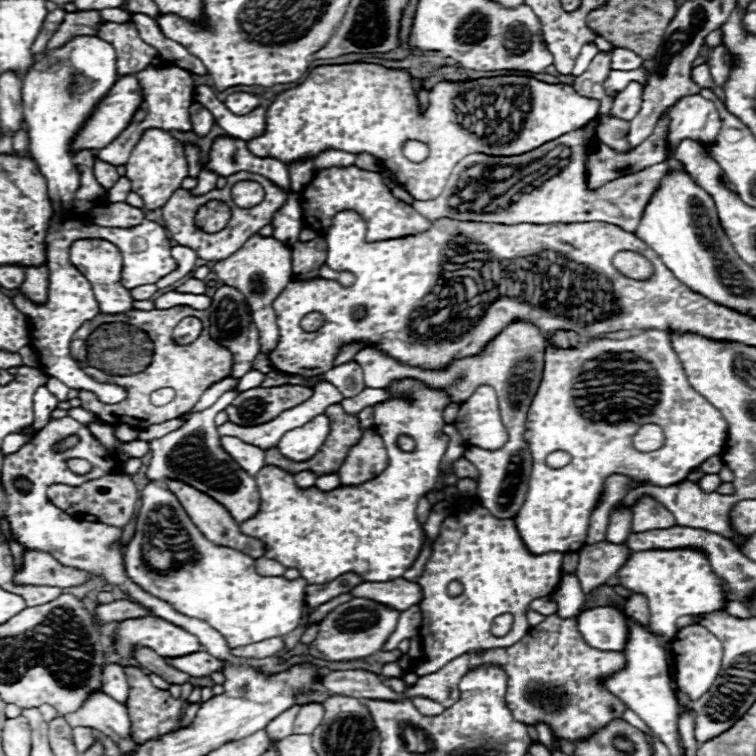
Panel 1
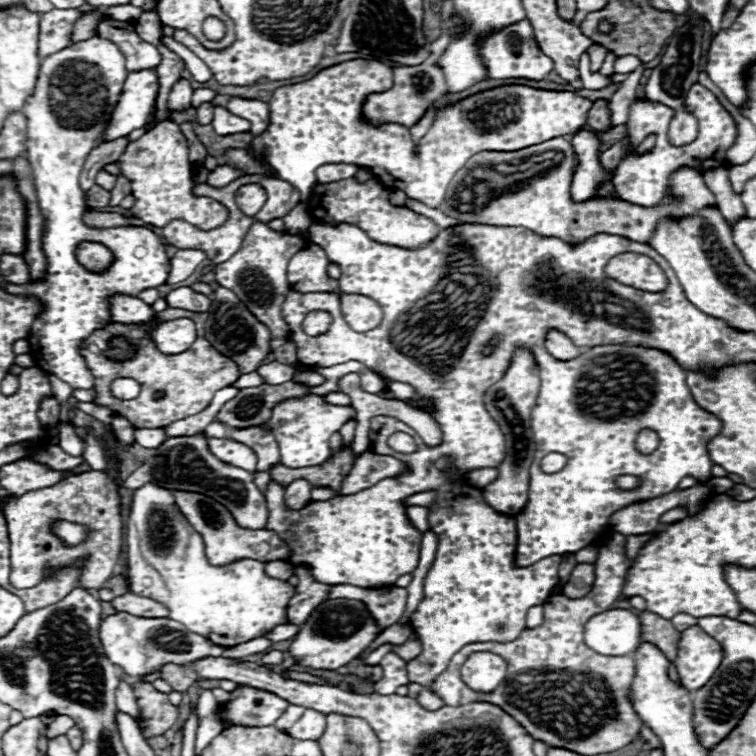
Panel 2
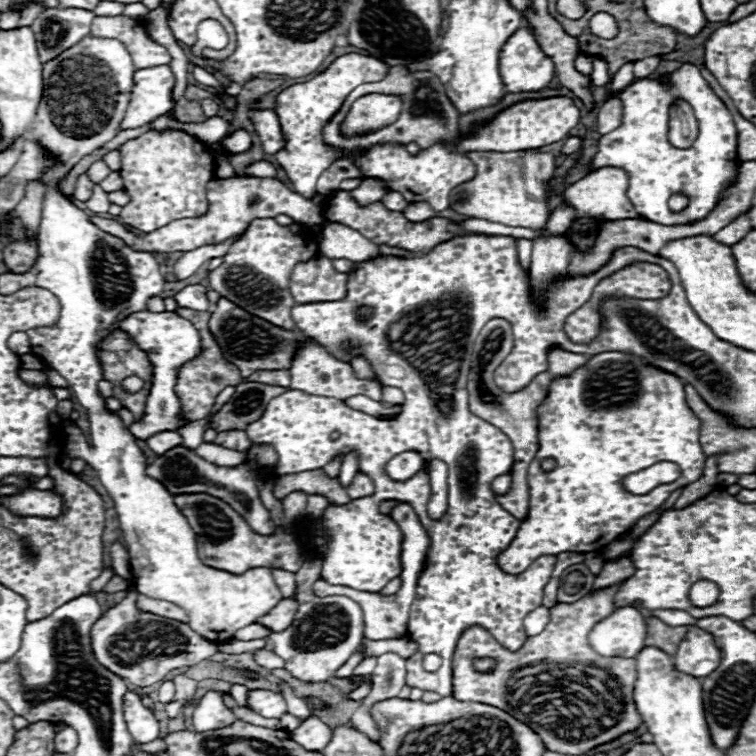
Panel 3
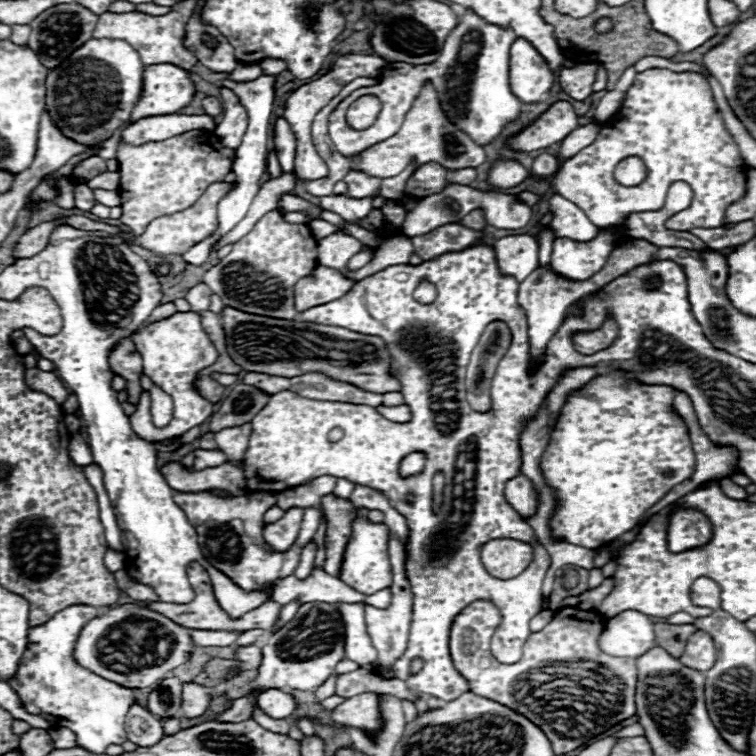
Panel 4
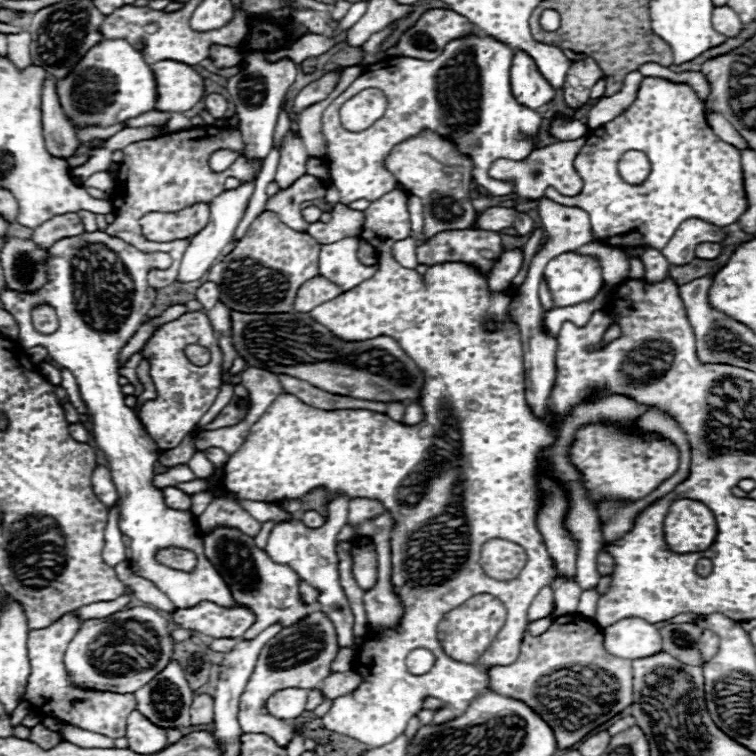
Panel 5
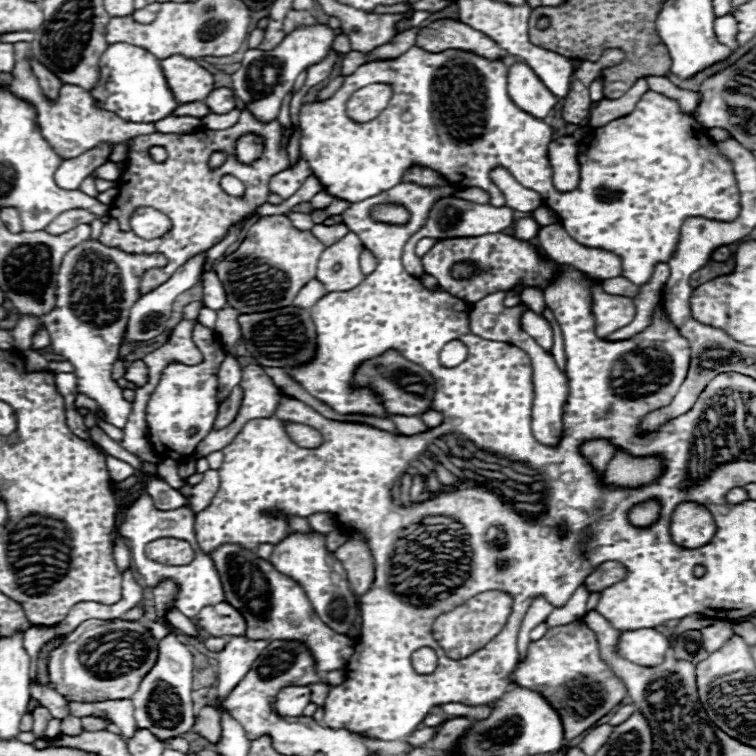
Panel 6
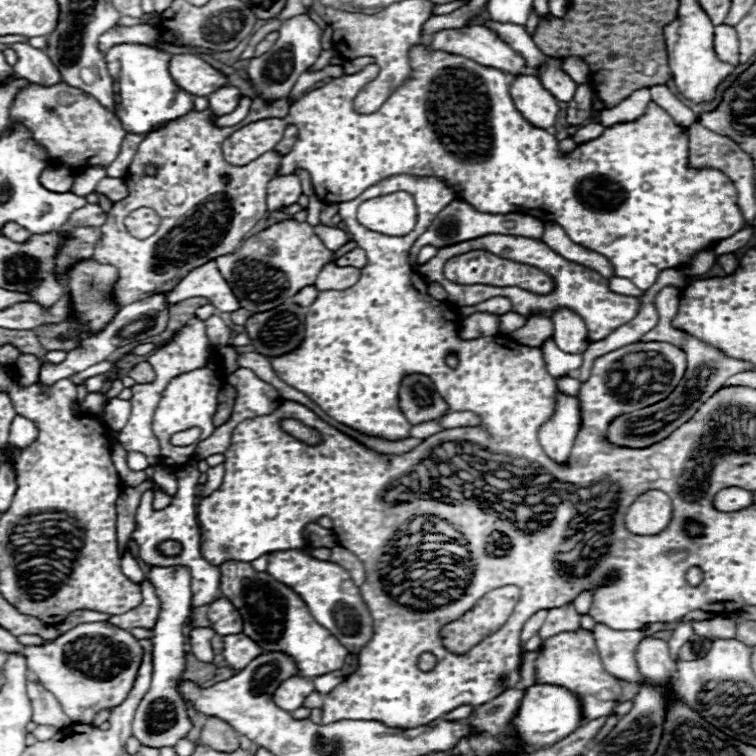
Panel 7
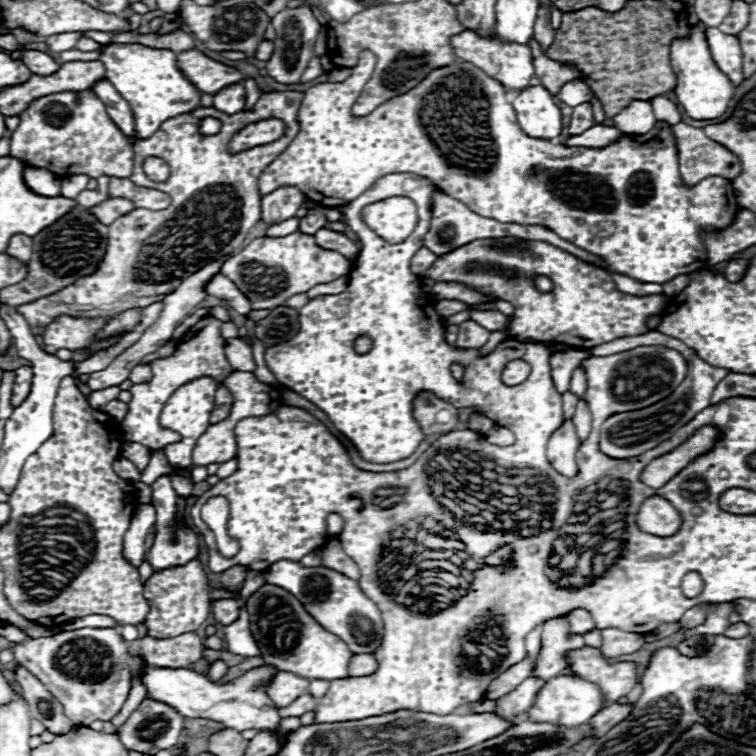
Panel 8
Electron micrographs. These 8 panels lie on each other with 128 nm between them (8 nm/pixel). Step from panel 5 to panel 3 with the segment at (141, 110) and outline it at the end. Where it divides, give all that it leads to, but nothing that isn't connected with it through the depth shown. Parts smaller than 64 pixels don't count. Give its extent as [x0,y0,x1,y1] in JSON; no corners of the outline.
[30,36,134,182]

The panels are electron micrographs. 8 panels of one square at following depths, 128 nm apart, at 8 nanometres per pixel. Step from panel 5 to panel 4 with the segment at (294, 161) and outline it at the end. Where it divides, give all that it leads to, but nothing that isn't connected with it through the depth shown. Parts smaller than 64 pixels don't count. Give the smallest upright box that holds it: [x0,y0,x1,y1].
[274,118,296,174]

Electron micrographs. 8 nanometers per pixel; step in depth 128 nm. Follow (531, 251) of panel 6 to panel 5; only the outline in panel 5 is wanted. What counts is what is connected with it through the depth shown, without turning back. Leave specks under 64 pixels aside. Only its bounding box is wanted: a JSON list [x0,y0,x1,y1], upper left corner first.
[418,230,504,278]

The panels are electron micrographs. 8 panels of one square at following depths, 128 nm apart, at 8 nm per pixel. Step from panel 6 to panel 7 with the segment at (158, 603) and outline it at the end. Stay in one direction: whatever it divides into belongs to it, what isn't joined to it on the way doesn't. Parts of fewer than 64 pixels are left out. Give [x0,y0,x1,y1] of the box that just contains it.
[132,566,192,748]

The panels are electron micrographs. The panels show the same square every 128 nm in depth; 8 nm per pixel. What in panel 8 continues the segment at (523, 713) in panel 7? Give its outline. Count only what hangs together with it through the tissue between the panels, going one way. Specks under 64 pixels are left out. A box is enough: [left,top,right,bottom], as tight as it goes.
[528,676,606,726]

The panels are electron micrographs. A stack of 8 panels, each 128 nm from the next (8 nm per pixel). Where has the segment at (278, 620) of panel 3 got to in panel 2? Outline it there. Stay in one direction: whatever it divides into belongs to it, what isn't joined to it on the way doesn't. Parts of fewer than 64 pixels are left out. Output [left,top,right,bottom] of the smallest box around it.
[286,568,328,626]

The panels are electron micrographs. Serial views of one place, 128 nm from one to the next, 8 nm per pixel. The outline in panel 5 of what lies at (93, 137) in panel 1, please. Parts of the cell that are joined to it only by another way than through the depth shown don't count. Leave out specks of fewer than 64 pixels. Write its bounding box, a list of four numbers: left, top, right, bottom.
[152,60,204,112]

